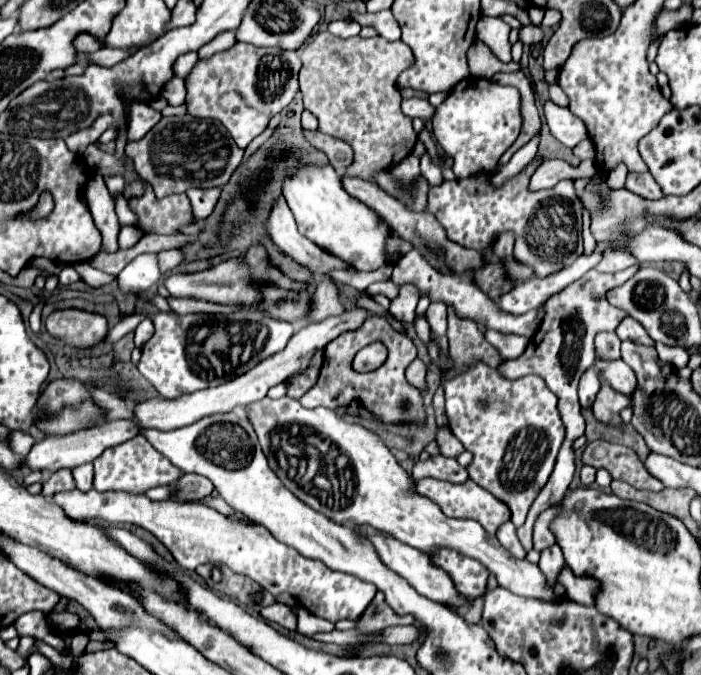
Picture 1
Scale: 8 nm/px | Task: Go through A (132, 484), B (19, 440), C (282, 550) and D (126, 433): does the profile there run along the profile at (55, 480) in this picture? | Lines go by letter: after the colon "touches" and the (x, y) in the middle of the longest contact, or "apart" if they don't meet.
A: apart
B: apart
C: touches (61, 491)
D: touches (59, 468)

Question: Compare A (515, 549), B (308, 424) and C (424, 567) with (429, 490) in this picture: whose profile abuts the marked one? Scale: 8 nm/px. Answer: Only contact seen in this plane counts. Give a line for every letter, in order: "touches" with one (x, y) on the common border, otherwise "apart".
A: touches (500, 525)
B: touches (448, 515)
C: apart

